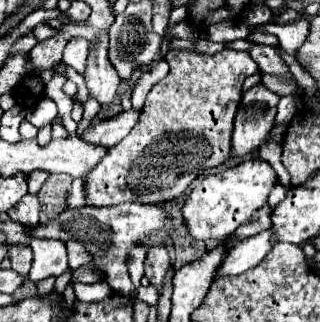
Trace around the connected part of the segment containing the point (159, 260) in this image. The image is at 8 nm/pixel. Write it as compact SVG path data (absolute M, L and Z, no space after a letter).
M164 246L148 248L146 260L144 260L144 276L150 280L150 284L160 288L160 282L162 282L164 274L168 272L168 268L172 268L168 250Z

